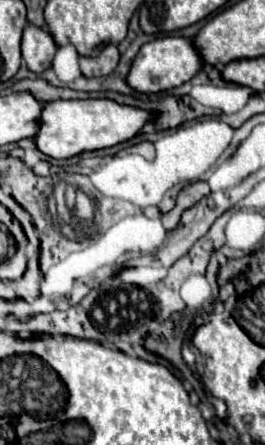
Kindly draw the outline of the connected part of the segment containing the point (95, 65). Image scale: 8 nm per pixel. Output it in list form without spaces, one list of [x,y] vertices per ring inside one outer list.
[[[106,45],[100,51],[100,55],[96,55],[96,57],[80,55],[78,61],[80,61],[80,71],[86,77],[102,77],[102,75],[108,75],[116,69],[118,59],[120,59],[120,53],[118,53],[116,45]]]

